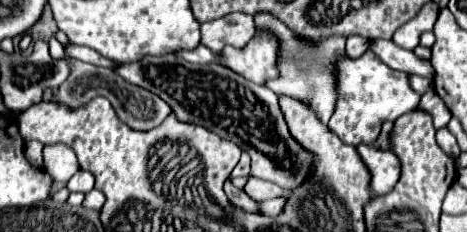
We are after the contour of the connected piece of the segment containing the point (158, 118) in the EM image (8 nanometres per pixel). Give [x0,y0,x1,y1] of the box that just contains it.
[51,58,173,132]

